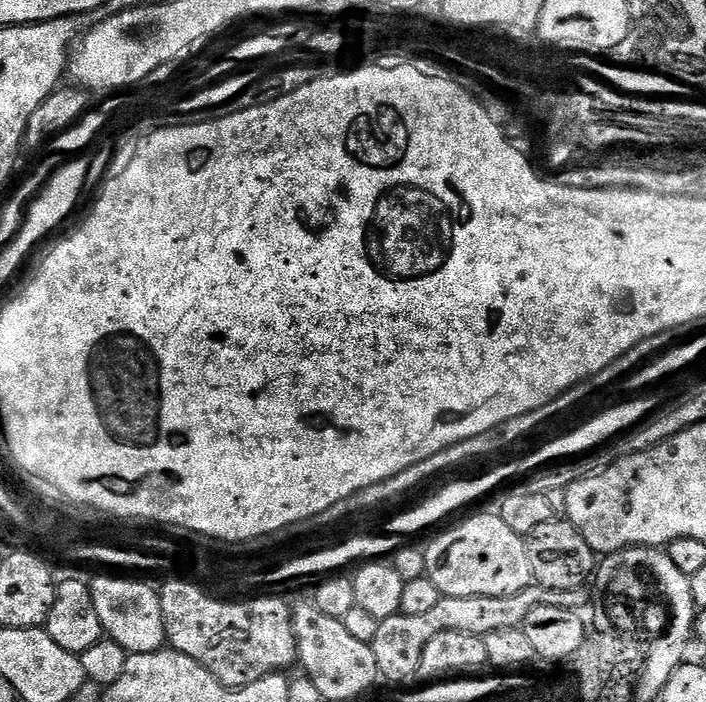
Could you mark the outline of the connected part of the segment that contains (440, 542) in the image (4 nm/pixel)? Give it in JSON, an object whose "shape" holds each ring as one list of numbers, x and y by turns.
{"shape":[[498,514,472,516,457,528,434,537,426,544,424,557,424,574,438,586,441,597,509,596,529,587,532,580,524,537,514,534]]}

